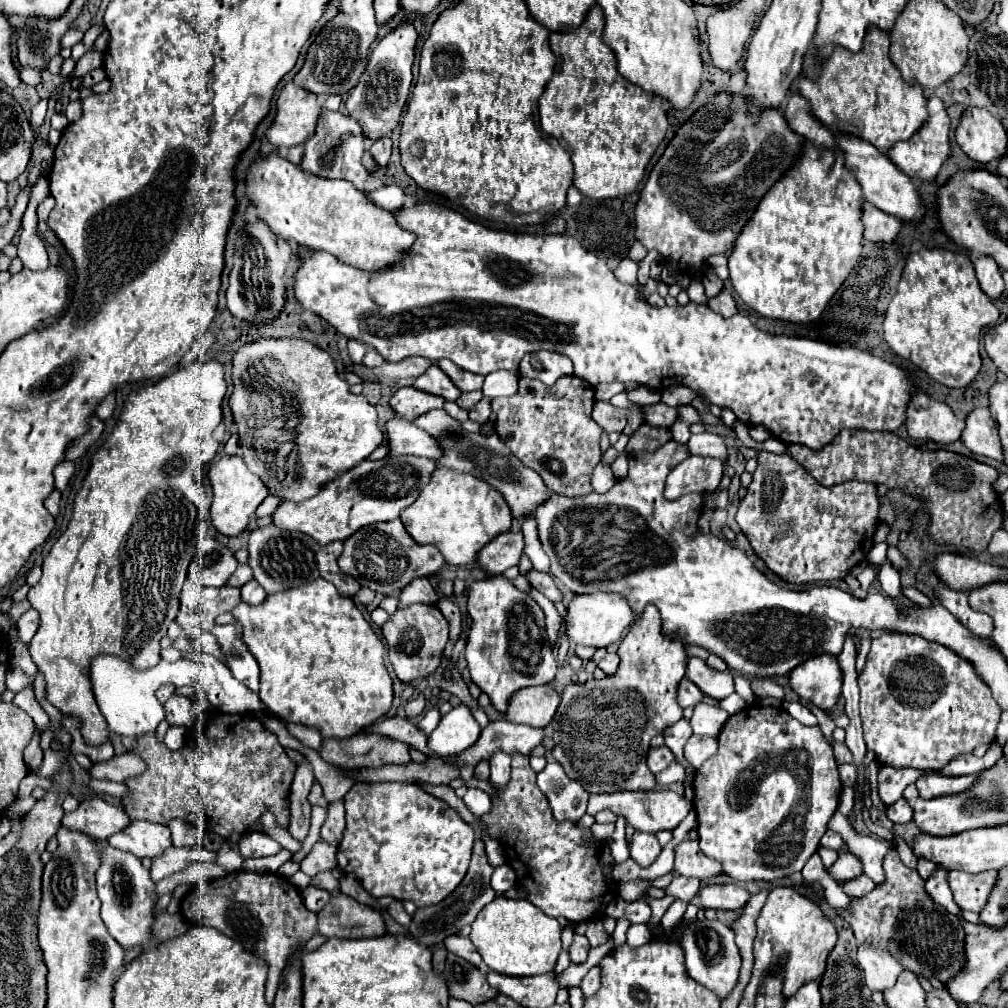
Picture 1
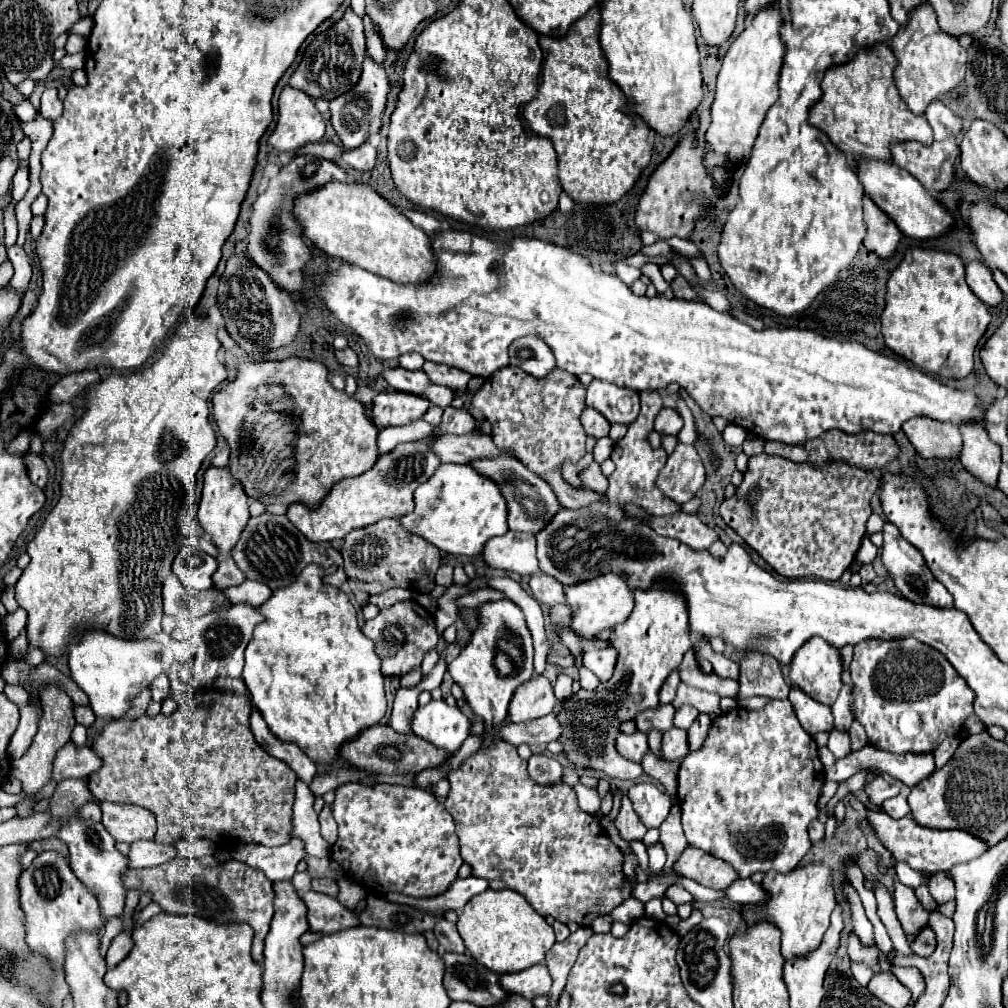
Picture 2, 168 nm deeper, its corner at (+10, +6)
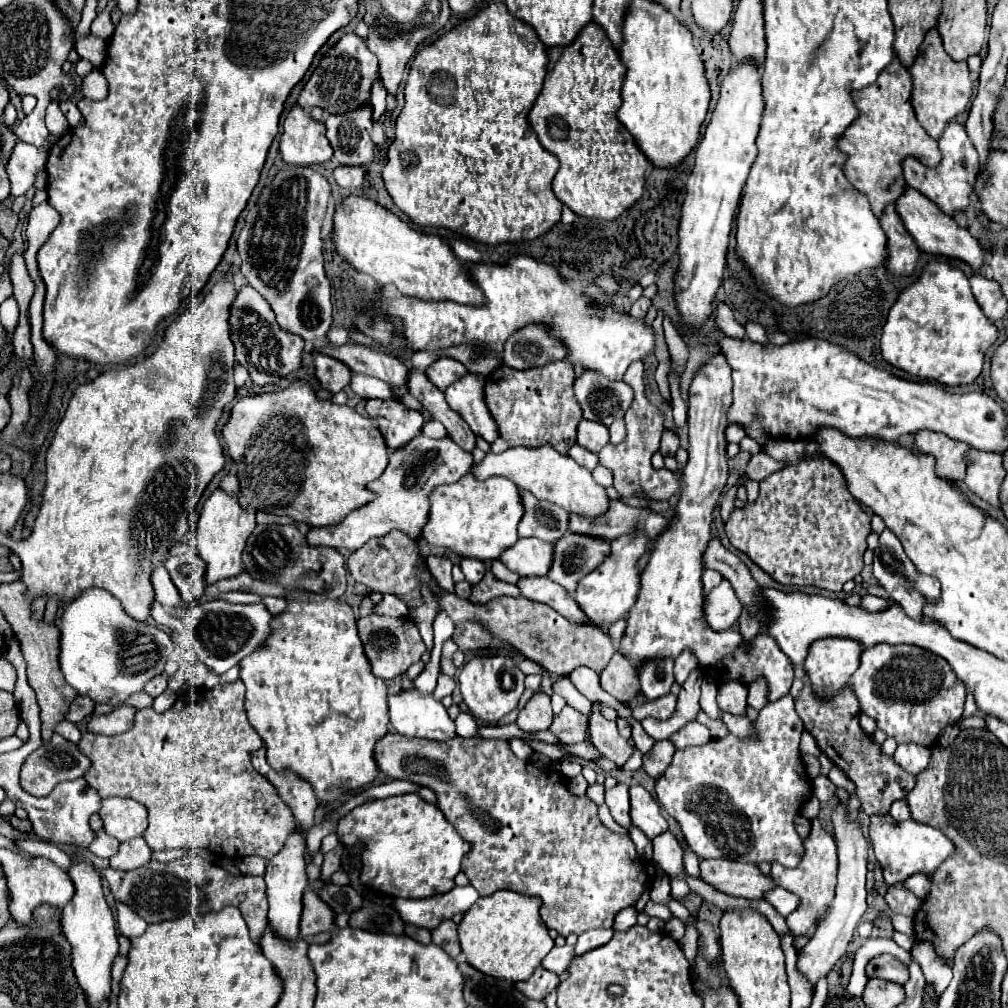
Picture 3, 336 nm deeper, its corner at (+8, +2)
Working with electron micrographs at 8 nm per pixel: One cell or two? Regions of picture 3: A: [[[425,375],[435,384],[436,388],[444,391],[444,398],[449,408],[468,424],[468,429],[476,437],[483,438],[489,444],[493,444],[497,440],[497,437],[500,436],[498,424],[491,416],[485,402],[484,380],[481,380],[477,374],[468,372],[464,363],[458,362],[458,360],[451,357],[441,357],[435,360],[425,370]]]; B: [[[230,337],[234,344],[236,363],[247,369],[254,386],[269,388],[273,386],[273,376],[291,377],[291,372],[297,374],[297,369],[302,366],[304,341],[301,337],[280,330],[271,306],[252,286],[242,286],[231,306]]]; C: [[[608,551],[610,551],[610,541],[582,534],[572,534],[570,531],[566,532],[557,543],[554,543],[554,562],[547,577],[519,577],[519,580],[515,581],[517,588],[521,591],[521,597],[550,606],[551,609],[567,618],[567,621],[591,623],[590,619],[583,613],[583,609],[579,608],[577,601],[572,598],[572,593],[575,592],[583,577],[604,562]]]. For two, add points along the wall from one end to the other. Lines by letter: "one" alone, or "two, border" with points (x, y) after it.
A: two, border (467, 373), (456, 378), (444, 391)
B: one
C: two, border (547, 577), (559, 584), (571, 593)

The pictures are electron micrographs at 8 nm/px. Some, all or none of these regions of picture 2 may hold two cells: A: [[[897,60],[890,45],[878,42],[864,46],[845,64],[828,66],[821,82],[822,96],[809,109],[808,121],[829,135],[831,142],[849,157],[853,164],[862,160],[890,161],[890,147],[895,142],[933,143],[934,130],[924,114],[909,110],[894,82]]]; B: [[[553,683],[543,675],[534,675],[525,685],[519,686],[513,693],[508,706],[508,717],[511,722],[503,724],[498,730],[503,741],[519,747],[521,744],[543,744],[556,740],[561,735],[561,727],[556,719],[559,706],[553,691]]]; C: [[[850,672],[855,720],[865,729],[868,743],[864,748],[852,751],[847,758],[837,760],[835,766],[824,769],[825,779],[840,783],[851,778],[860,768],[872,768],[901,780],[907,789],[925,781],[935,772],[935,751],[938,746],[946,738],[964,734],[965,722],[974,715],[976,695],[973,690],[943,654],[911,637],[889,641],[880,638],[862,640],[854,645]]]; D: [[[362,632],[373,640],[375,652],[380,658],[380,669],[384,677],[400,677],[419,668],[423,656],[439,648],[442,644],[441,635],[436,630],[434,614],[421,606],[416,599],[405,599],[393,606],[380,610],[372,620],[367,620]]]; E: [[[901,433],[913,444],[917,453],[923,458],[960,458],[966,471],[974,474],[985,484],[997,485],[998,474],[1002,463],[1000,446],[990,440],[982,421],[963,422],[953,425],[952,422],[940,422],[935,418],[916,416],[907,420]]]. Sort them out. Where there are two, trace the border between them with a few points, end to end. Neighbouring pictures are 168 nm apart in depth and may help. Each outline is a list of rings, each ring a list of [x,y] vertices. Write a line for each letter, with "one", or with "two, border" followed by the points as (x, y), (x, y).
A: one
B: two, border (556, 710), (554, 709), (534, 719), (511, 722)
C: two, border (867, 743), (886, 752), (899, 754), (934, 753)
D: one
E: two, border (959, 425), (958, 429), (961, 434), (959, 456)

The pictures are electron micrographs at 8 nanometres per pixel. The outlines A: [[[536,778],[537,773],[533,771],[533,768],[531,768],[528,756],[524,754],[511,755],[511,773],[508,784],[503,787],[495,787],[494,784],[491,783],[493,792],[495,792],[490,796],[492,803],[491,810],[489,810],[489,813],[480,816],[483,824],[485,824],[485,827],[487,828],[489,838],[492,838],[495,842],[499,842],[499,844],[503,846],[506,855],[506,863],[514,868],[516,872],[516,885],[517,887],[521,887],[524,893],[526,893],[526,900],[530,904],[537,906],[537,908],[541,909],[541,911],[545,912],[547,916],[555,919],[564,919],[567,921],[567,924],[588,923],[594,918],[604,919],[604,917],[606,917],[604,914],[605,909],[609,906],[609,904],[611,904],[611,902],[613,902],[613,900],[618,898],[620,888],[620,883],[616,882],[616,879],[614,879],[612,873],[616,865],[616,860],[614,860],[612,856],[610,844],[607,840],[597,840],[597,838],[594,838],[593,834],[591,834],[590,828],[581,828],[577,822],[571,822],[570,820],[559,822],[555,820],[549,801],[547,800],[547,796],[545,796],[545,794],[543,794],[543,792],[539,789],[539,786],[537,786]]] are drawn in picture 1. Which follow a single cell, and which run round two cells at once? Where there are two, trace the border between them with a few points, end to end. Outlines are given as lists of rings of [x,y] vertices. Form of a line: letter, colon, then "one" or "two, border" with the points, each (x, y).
A: one

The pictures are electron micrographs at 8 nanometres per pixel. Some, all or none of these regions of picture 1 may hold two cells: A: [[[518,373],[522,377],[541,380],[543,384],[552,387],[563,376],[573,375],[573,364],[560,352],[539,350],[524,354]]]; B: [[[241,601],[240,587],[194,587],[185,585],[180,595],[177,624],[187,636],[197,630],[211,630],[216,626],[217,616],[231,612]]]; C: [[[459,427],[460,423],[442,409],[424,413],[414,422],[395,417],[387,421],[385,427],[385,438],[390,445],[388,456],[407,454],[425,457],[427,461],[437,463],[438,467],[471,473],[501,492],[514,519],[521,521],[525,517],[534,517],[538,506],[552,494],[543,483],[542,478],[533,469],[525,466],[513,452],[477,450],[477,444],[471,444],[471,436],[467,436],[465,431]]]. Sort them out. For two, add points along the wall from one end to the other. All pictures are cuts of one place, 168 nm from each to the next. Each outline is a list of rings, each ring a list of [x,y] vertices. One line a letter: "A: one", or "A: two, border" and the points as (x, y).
A: one
B: one
C: two, border (413, 422), (430, 435), (439, 445), (440, 454), (434, 461)

